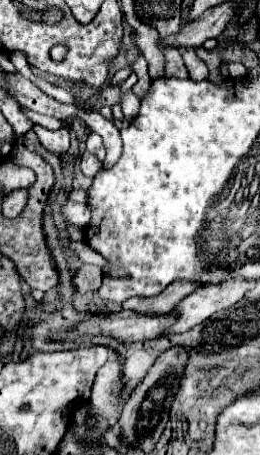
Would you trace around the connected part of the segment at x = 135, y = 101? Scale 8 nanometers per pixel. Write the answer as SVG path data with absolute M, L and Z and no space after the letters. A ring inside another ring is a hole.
M128 91L128 93L122 97L122 111L124 111L126 121L132 121L132 119L138 115L138 107L140 107L140 99Z

